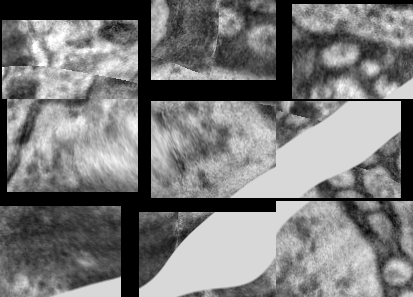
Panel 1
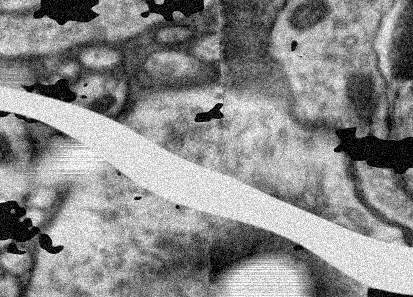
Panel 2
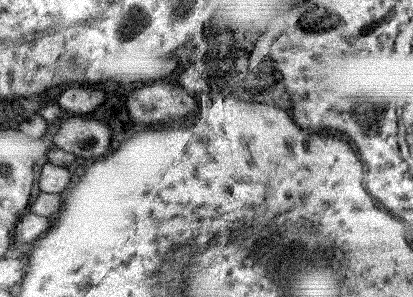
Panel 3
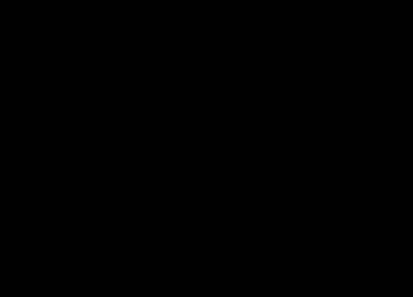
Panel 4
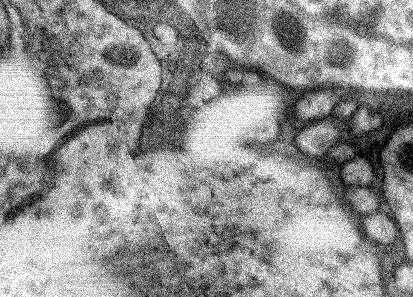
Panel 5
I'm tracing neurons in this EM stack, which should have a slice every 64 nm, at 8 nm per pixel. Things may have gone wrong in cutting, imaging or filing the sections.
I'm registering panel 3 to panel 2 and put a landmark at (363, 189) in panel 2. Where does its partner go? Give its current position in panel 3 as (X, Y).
(369, 179)

